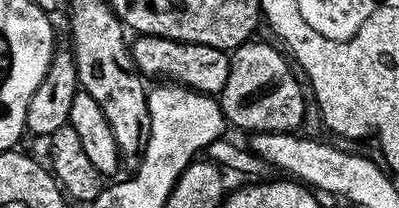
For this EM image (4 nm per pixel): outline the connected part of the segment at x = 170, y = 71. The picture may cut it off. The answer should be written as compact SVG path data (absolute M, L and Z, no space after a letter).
M140 35L135 40L130 45L132 58L145 78L156 77L152 79L185 85L188 89L209 95L219 95L222 87L226 87L226 75L230 75L230 57L225 50L198 43L171 41L169 37Z

